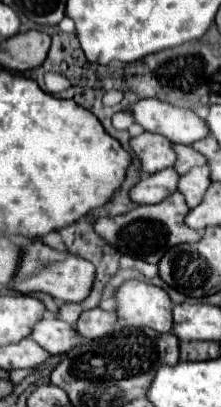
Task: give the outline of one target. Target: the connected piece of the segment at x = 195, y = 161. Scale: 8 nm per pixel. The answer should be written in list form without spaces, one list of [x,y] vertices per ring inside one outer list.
[[[175,144],[173,146],[175,154],[177,154],[177,160],[175,160],[175,166],[173,170],[179,172],[179,174],[185,174],[189,168],[193,166],[203,166],[205,164],[205,158],[201,154],[197,154],[191,146],[185,146],[185,144]]]

